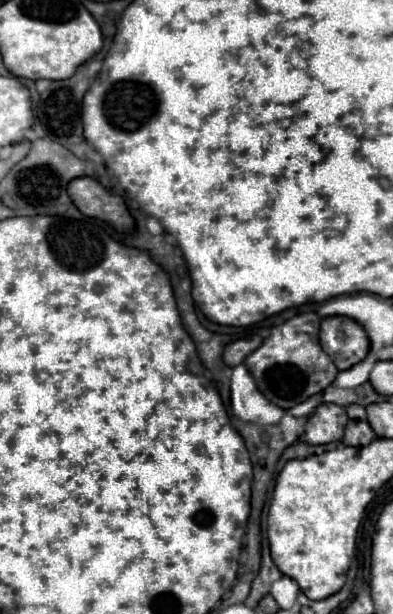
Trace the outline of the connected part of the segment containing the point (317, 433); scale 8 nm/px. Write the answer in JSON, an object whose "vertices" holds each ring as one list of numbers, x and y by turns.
{"vertices":[[320,404,318,410,306,422,306,442,308,444,330,444,344,436,344,426,348,422,346,410,338,404]]}

